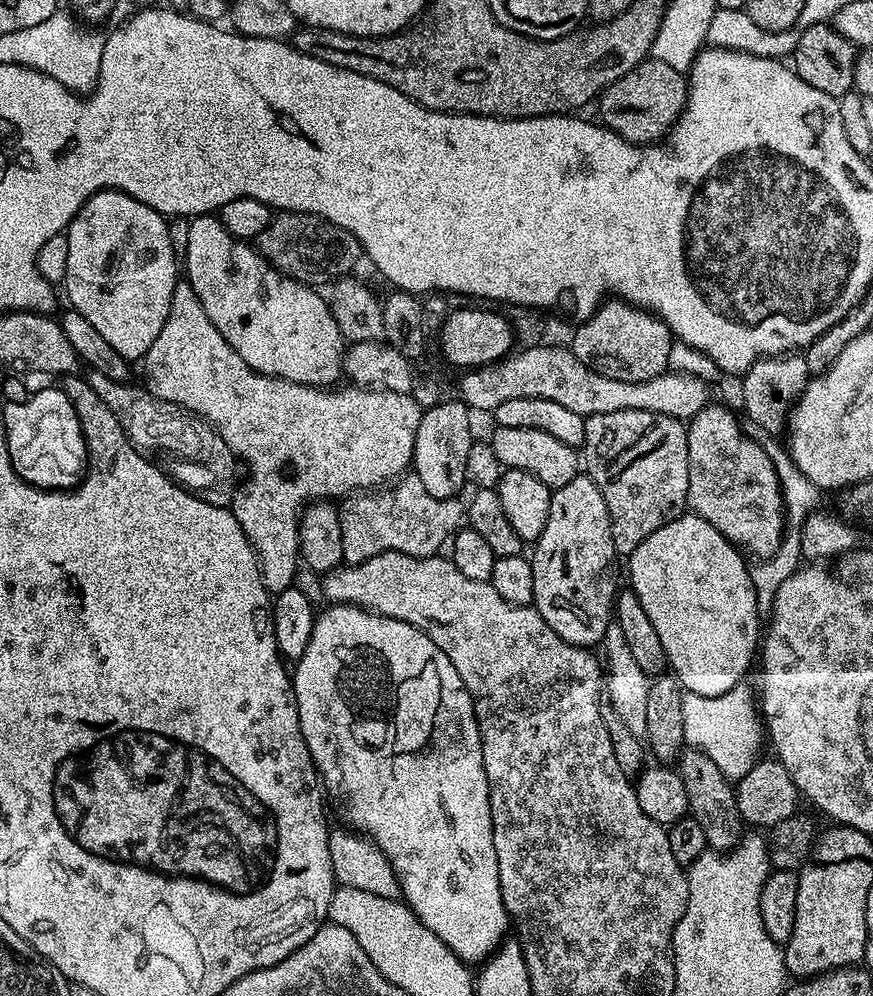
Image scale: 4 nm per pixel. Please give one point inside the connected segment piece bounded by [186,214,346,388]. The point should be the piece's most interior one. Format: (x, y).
(280, 327)

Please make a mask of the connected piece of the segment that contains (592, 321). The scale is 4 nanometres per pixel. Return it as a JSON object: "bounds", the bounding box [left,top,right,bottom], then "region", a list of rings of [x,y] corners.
{"bounds":[570,298,674,382],"region":[[[608,298],[577,328],[580,329],[573,334],[570,343],[574,358],[606,378],[618,378],[618,382],[646,382],[669,371],[670,346],[674,337],[666,322],[655,312],[638,308],[626,300]]]}

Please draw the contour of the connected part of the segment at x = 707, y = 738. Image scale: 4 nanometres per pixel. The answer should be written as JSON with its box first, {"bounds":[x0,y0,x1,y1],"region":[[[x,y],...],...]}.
{"bounds":[682,682,766,782],"region":[[[741,682],[734,686],[734,690],[717,696],[685,692],[682,698],[682,730],[685,745],[697,748],[699,752],[706,754],[706,758],[711,758],[714,766],[718,766],[718,770],[722,770],[722,774],[733,782],[743,778],[755,766],[756,761],[761,759],[760,743],[765,743],[766,740],[766,732],[762,727],[762,716],[758,711],[757,697],[755,695],[752,697],[752,692],[746,685],[747,683]]]}

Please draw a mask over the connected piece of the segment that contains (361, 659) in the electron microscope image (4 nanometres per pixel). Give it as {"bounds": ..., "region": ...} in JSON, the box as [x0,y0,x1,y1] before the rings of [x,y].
{"bounds":[290,604,510,966],"region":[[[332,604],[328,606],[325,612],[321,611],[317,615],[314,622],[314,630],[310,634],[310,643],[306,645],[306,654],[302,654],[302,658],[295,661],[294,671],[291,673],[290,679],[292,681],[292,693],[296,696],[296,709],[298,710],[298,718],[302,726],[302,738],[310,750],[313,762],[316,763],[316,770],[320,774],[320,779],[323,787],[326,789],[327,795],[331,799],[333,796],[340,803],[340,812],[344,815],[345,822],[348,823],[345,825],[349,829],[363,835],[371,836],[372,841],[383,850],[386,858],[394,866],[394,874],[400,883],[400,895],[404,903],[412,909],[412,913],[422,923],[430,926],[430,930],[434,930],[434,934],[438,934],[438,938],[442,938],[442,942],[446,942],[446,946],[450,946],[450,950],[454,950],[454,954],[458,954],[460,960],[463,960],[469,966],[476,966],[487,960],[504,943],[506,937],[509,935],[510,917],[506,906],[502,902],[502,890],[500,889],[500,879],[498,878],[498,854],[494,850],[494,830],[492,829],[492,811],[490,810],[490,798],[488,797],[488,779],[486,778],[486,766],[484,765],[482,746],[480,745],[480,722],[474,714],[474,706],[472,705],[470,694],[466,690],[462,678],[458,678],[458,670],[454,670],[454,666],[450,666],[450,658],[446,658],[446,654],[442,650],[438,650],[438,646],[434,646],[432,639],[422,630],[418,630],[406,622],[395,620],[389,616],[380,616],[376,612],[369,612],[366,608],[358,608],[355,604]]]}

